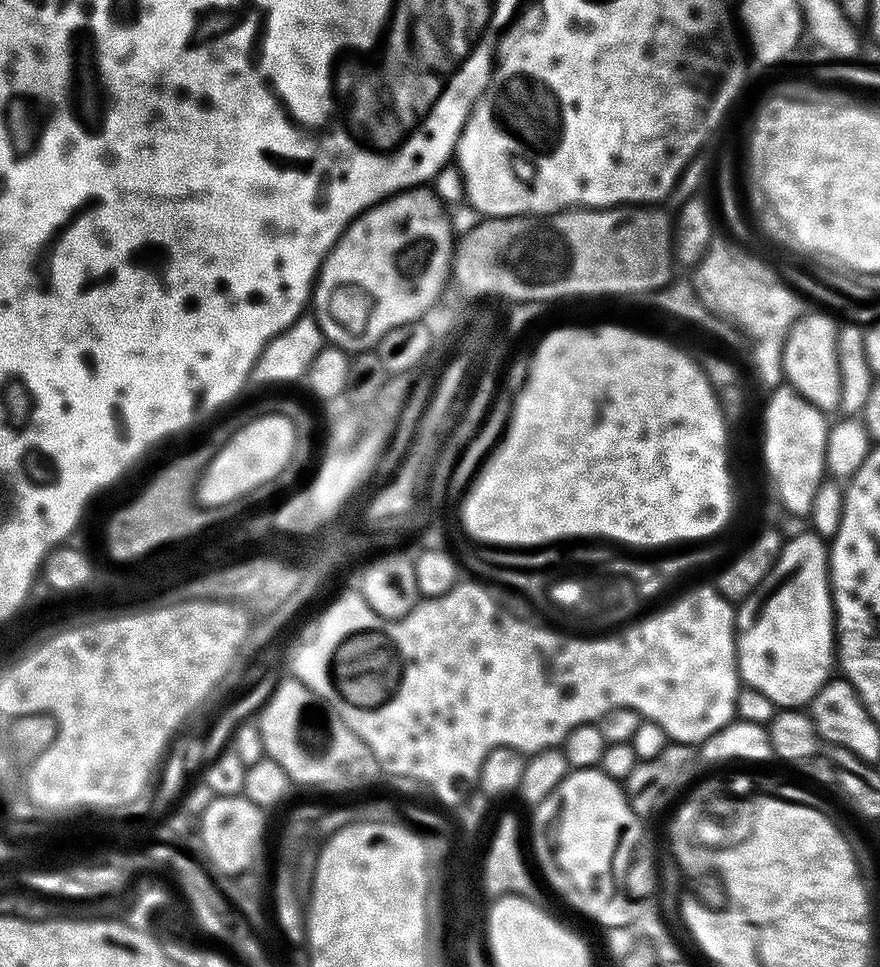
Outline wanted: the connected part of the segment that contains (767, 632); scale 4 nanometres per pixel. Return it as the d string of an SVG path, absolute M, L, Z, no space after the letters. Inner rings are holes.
M809 534L796 536L789 544L787 541L782 552L778 563L772 567L772 576L788 577L765 598L756 621L748 628L747 614L742 610L736 612L736 667L747 687L766 694L766 698L781 709L796 710L811 702L834 672L834 609L828 574L830 548L821 537Z

